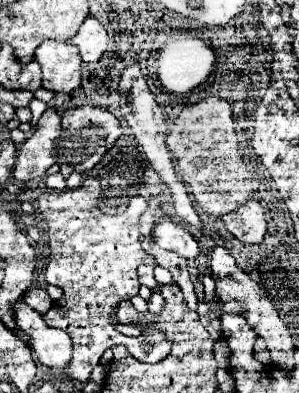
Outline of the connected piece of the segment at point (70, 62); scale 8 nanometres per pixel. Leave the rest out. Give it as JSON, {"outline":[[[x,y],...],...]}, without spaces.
{"outline":[[[43,41],[35,51],[43,71],[43,87],[53,93],[71,93],[81,81],[81,57],[69,43]]]}

